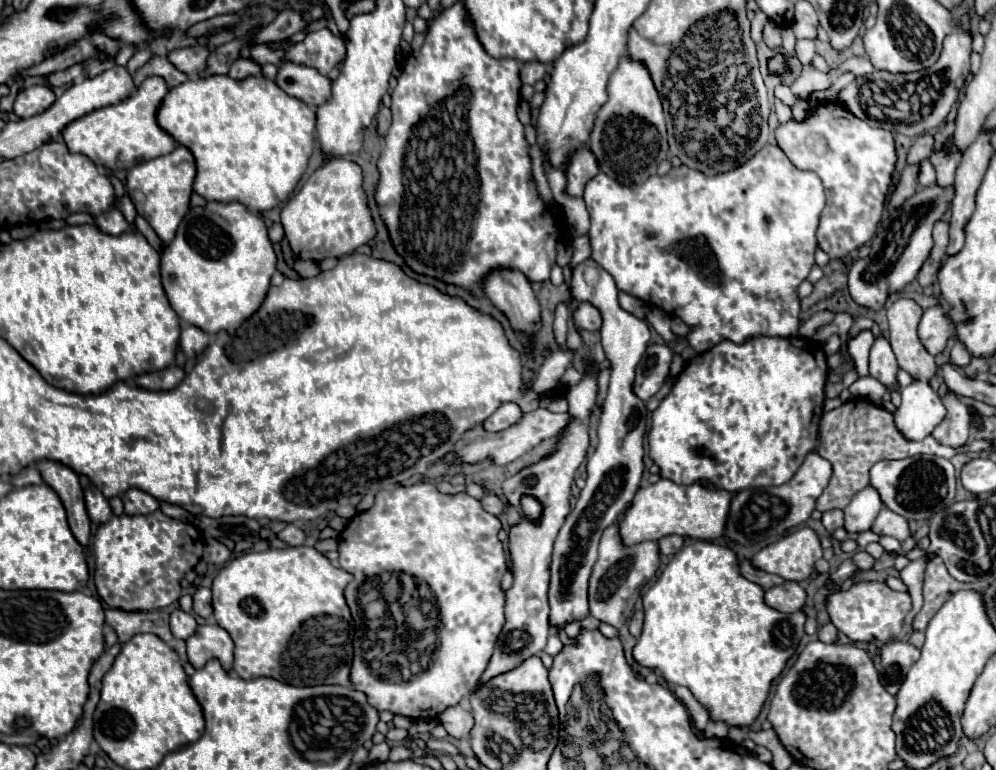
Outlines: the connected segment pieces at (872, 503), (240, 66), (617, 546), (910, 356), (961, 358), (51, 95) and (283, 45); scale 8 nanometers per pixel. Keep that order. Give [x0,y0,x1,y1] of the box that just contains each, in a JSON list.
[[845,486,885,534],[229,58,261,80],[589,502,659,628],[887,298,937,380],[951,340,971,366],[13,84,57,118],[269,28,345,76]]

